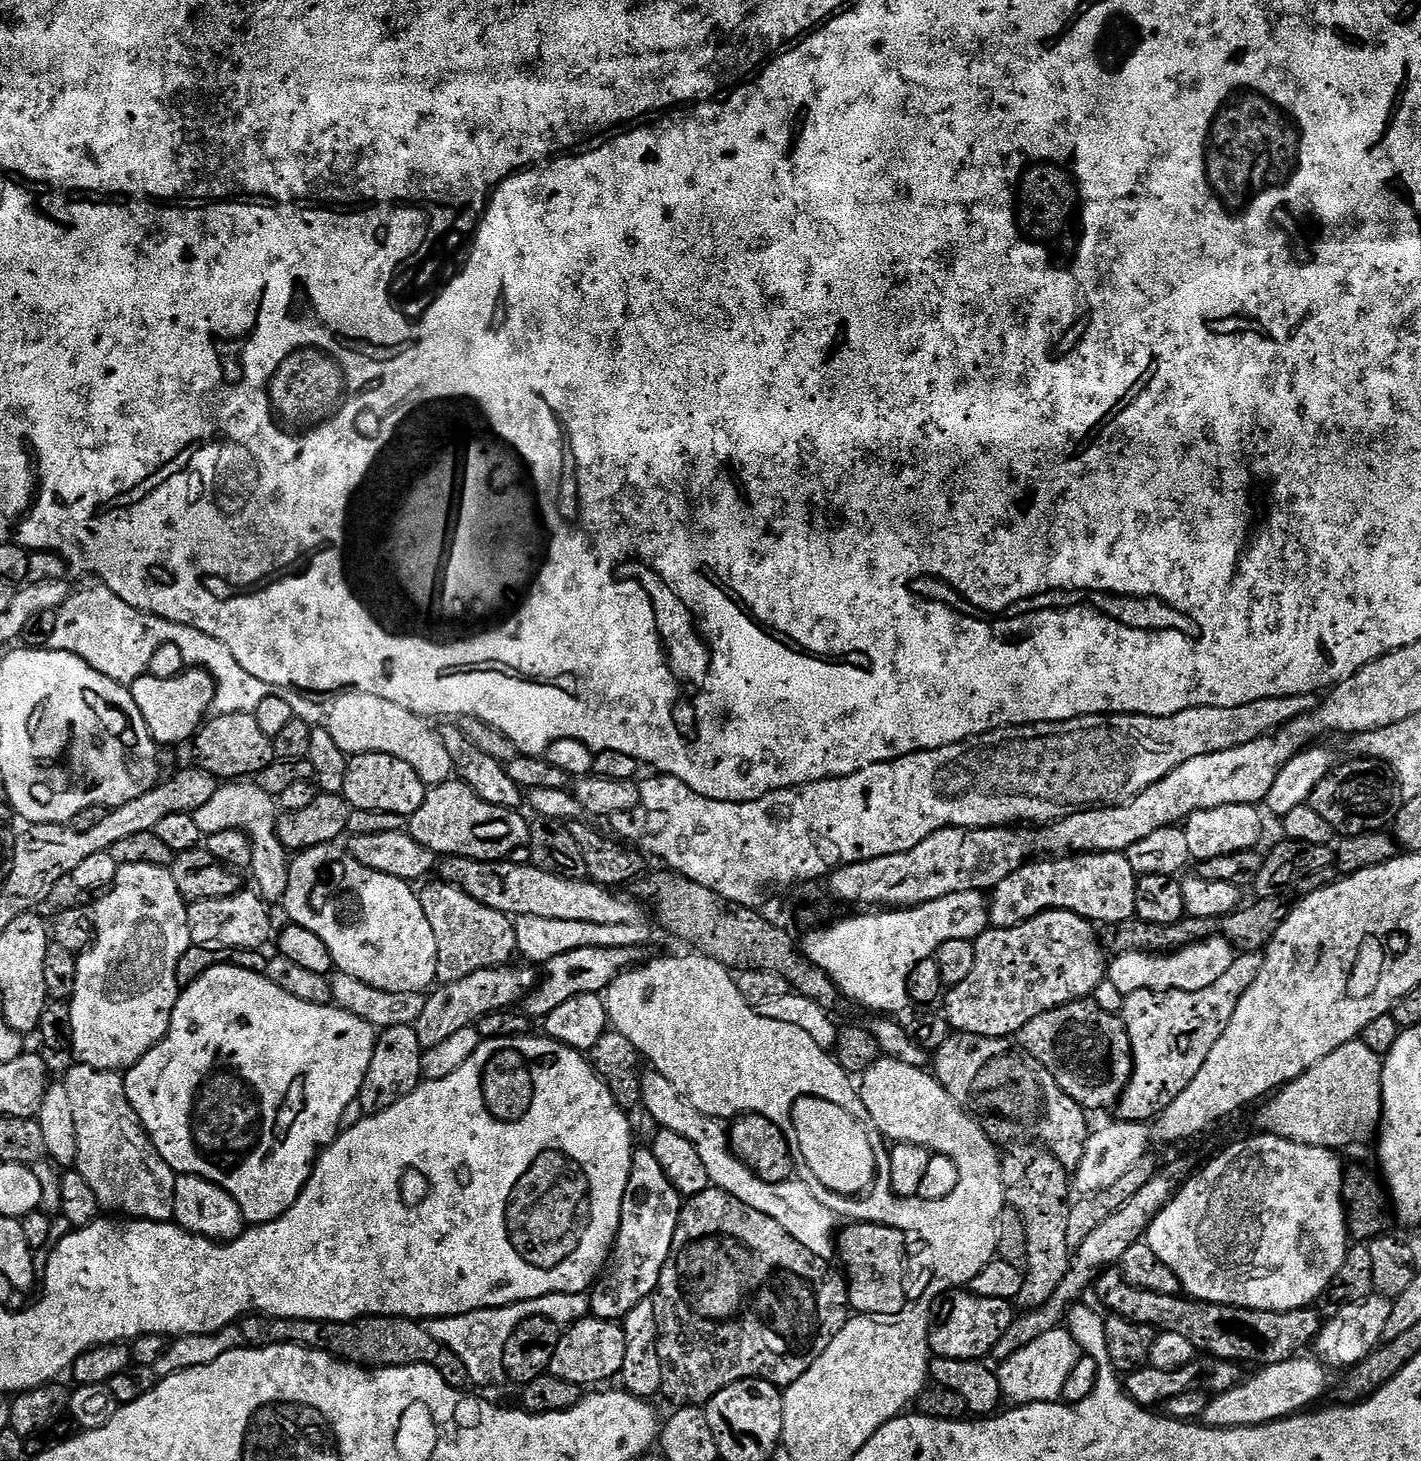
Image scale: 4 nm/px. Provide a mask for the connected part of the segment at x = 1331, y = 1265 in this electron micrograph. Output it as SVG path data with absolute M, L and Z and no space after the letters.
M1255 1135L1249 1140L1240 1140L1237 1144L1230 1145L1221 1156L1214 1157L1196 1177L1193 1175L1185 1179L1176 1195L1149 1226L1146 1243L1150 1246L1150 1250L1154 1250L1154 1254L1158 1254L1158 1258L1162 1258L1162 1262L1166 1262L1166 1266L1170 1266L1170 1270L1178 1278L1183 1295L1193 1300L1275 1312L1306 1308L1315 1305L1317 1303L1315 1300L1319 1301L1328 1291L1330 1282L1334 1274L1338 1274L1338 1269L1341 1268L1350 1247L1348 1217L1344 1214L1342 1198L1345 1165L1340 1164L1339 1158L1336 1157L1339 1155L1333 1149L1306 1146L1298 1142L1290 1142L1281 1136Z

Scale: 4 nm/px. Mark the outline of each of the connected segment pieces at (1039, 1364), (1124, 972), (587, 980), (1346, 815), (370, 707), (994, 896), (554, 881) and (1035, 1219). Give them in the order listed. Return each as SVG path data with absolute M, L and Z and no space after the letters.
M1067 1327L1050 1330L1050 1334L1042 1334L1042 1338L1030 1342L1030 1346L1022 1346L1022 1350L999 1365L1000 1391L1007 1399L1009 1396L1011 1403L1016 1406L1059 1401L1062 1386L1066 1386L1066 1377L1070 1375L1070 1370L1074 1370L1074 1362L1078 1362L1081 1355L1080 1348Z
M1217 934L1199 944L1180 948L1177 952L1157 954L1155 952L1135 952L1115 957L1108 965L1107 979L1122 990L1124 997L1134 994L1134 990L1154 990L1155 992L1197 992L1214 986L1226 970L1230 970L1234 959L1234 949L1223 936Z
M583 948L570 950L570 954L558 954L558 958L543 965L544 981L541 979L523 999L523 1011L532 1018L545 1018L576 995L603 994L608 991L614 978L633 967L635 960L632 959L635 956L638 956L638 952L634 948Z
M1375 758L1356 759L1360 760L1352 760L1349 764L1337 763L1326 778L1314 786L1310 801L1312 808L1330 822L1333 833L1341 837L1387 829L1395 821L1402 803L1400 781L1387 764Z
M355 690L345 691L333 700L336 701L326 708L326 727L330 738L334 738L349 757L373 752L402 758L402 762L410 762L410 766L414 766L414 774L422 778L425 786L453 779L450 750L446 750L439 731L435 727L432 729L425 717L415 716L410 710L398 706L398 702L386 702L386 698L374 698L374 694Z
M1089 852L1036 858L1023 864L990 892L990 924L1009 928L1043 912L1073 912L1101 925L1133 919L1136 914L1136 871L1123 852Z
M445 856L439 861L438 876L443 883L458 885L466 894L470 894L470 898L478 898L482 906L490 906L490 910L498 910L509 918L558 918L558 922L563 924L594 922L598 926L639 924L645 919L645 905L635 895L619 896L619 891L605 888L603 884L587 878L558 878L546 870L538 870L532 863Z
M1016 1142L1008 1151L1003 1153L1000 1166L1007 1207L1021 1215L1026 1228L1024 1285L1014 1304L1020 1310L1039 1310L1050 1302L1062 1278L1066 1278L1066 1270L1073 1257L1066 1242L1066 1222L1070 1222L1072 1209L1068 1200L1070 1172L1062 1166L1062 1162L1058 1162L1058 1158L1054 1158L1052 1152L1035 1142Z

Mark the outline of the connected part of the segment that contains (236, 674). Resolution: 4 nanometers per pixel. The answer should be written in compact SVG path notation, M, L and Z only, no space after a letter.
M95 587L84 588L81 592L73 591L68 601L58 609L58 626L54 626L49 648L53 648L55 652L74 654L94 666L98 674L106 674L106 678L130 686L139 676L147 673L150 658L154 650L158 650L158 646L178 646L178 650L182 650L185 665L202 668L214 678L216 693L212 703L212 716L247 712L254 714L258 705L266 697L273 695L273 688L262 682L262 678L254 678L246 674L246 670L242 670L238 658L234 658L234 654L230 654L230 649L218 642L218 638L210 638L210 634L202 634L202 630L194 630L194 626L151 616L149 612L122 602L122 598L118 598L118 594L110 589Z

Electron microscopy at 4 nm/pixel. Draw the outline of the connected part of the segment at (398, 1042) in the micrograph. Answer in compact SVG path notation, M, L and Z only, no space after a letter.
M413 1026L385 1028L377 1035L374 1058L370 1058L370 1070L366 1070L358 1097L365 1116L376 1116L390 1110L390 1106L402 1102L402 1098L409 1096L421 1084L423 1057L424 1049L420 1047Z

